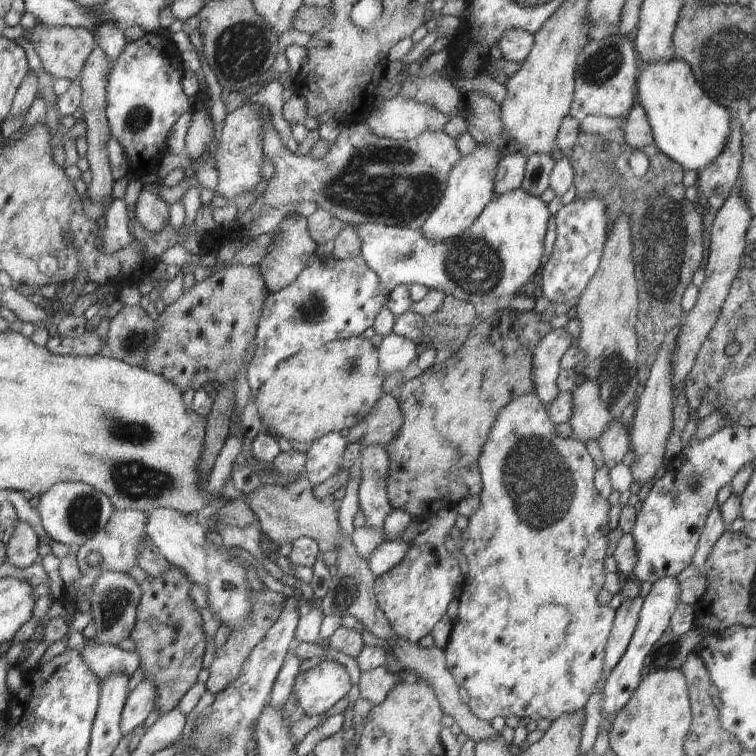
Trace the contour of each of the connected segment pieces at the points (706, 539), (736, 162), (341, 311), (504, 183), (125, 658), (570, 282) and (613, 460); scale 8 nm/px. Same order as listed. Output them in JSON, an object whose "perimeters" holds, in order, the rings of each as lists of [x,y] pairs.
{"perimeters":[[[[716,506],[708,513],[708,516],[706,516],[706,522],[691,562],[692,566],[694,566],[700,574],[704,575],[706,573],[706,560],[708,560],[714,544],[718,542],[718,538],[724,534],[726,529],[727,525],[723,520],[721,510]]],[[[732,111],[732,132],[724,146],[724,152],[702,172],[698,174],[696,187],[700,194],[706,196],[707,211],[716,213],[722,208],[726,199],[733,191],[738,174],[740,174],[740,162],[742,162],[742,141],[740,120],[738,114]]],[[[361,254],[346,260],[320,258],[302,270],[294,284],[269,292],[264,300],[254,339],[256,350],[246,368],[249,387],[258,390],[263,382],[272,378],[280,362],[301,350],[316,350],[332,340],[361,336],[372,326],[384,304],[387,304],[387,296],[382,282],[366,266]]],[[[514,153],[502,157],[502,160],[498,162],[494,179],[495,196],[502,196],[506,192],[521,188],[525,174],[525,158],[520,153]]],[[[93,644],[90,650],[82,653],[82,659],[90,665],[90,672],[96,674],[99,682],[104,682],[110,674],[132,674],[140,666],[138,652],[124,651],[112,644]]],[[[576,196],[554,215],[556,221],[556,239],[550,259],[542,268],[540,284],[543,296],[552,304],[579,300],[588,282],[598,270],[604,250],[608,227],[606,204],[598,196]]],[[[614,418],[604,434],[597,438],[598,446],[602,450],[602,458],[606,468],[611,469],[622,463],[622,458],[630,452],[631,444],[629,428],[624,426],[620,418]]]]}

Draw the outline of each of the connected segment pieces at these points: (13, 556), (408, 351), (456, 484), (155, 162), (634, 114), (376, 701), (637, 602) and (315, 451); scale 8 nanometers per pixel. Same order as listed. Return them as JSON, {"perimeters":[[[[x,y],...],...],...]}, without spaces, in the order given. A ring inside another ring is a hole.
{"perimeters":[[[[18,522],[14,533],[6,544],[6,560],[14,568],[28,568],[36,562],[39,552],[38,535],[26,522]]],[[[396,332],[384,336],[378,348],[380,370],[384,377],[404,372],[416,359],[416,342],[402,338]]],[[[496,309],[487,313],[475,327],[472,326],[463,345],[450,358],[403,384],[398,400],[404,424],[396,438],[385,447],[390,458],[390,470],[386,476],[387,495],[393,508],[401,508],[413,518],[429,520],[441,508],[456,507],[462,498],[479,496],[483,487],[478,466],[482,446],[488,440],[498,412],[515,398],[536,392],[532,380],[534,348],[552,331],[550,322],[542,321],[536,310]]],[[[146,33],[140,39],[127,42],[116,64],[111,68],[106,85],[106,120],[111,136],[116,138],[124,149],[129,164],[128,171],[134,178],[141,179],[142,176],[157,171],[164,154],[170,151],[167,140],[178,118],[202,106],[199,97],[187,96],[182,89],[182,66],[180,54],[174,50],[172,42],[164,40],[161,33]]],[[[636,102],[632,110],[625,116],[622,129],[624,138],[632,151],[640,151],[644,147],[655,144],[652,129],[648,122],[648,116],[640,103]]],[[[379,666],[368,672],[361,672],[355,694],[366,698],[372,707],[380,706],[398,682],[398,673],[388,670],[387,666]]],[[[641,595],[636,596],[636,598],[624,599],[617,608],[603,658],[604,678],[610,674],[612,668],[616,666],[617,662],[620,662],[620,658],[626,652],[639,619],[643,600],[644,597]]],[[[334,431],[312,442],[310,449],[305,452],[305,477],[313,486],[322,484],[337,472],[342,465],[347,443],[346,438]]]]}

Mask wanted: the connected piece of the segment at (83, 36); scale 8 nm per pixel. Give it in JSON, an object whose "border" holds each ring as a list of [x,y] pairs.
{"border":[[[37,24],[31,29],[27,30],[28,36],[25,39],[32,44],[32,48],[36,50],[36,54],[42,61],[42,68],[46,73],[51,75],[54,80],[58,78],[68,78],[74,80],[79,78],[79,74],[88,58],[94,44],[97,40],[95,36],[86,30],[86,28],[70,27],[70,26],[44,26],[44,24]]]}

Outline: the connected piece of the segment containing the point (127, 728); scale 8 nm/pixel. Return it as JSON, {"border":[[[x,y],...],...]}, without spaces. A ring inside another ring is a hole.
{"border":[[[143,678],[141,682],[127,696],[123,711],[120,728],[122,737],[128,736],[136,727],[142,726],[156,704],[156,688],[152,682]]]}

